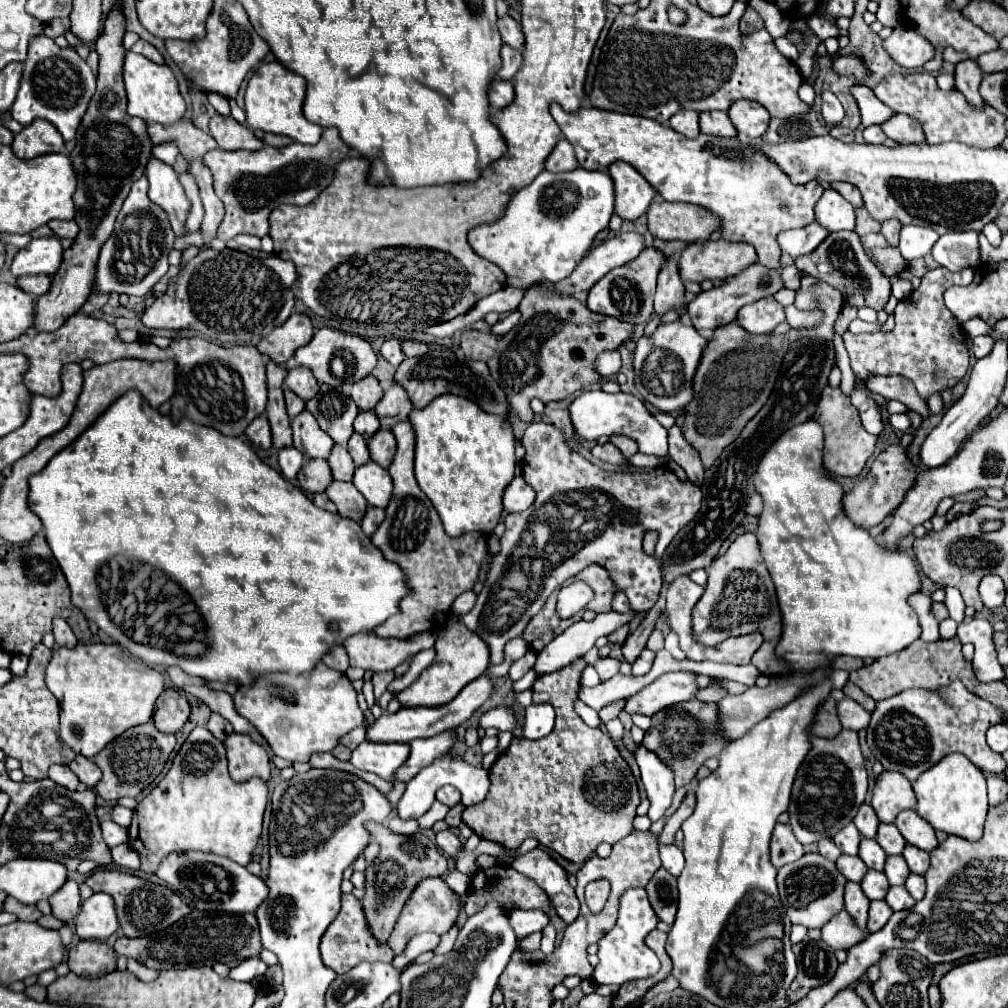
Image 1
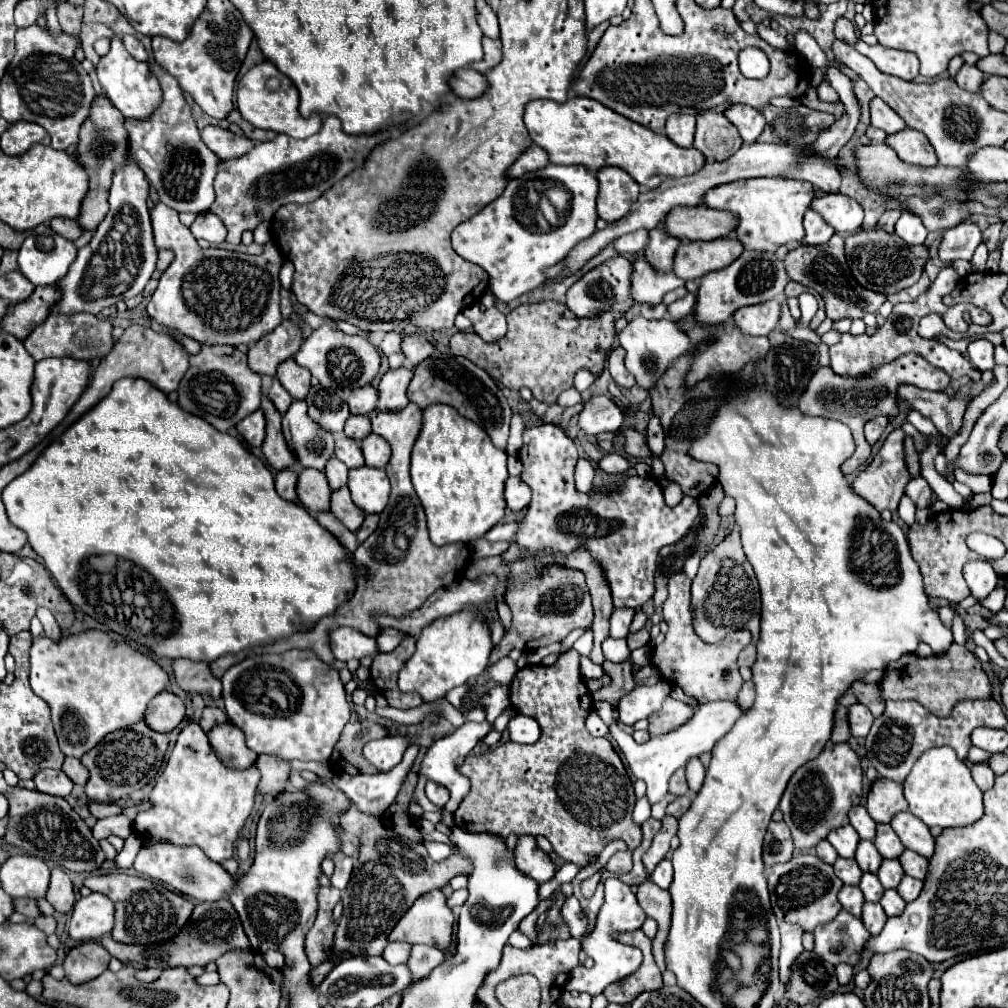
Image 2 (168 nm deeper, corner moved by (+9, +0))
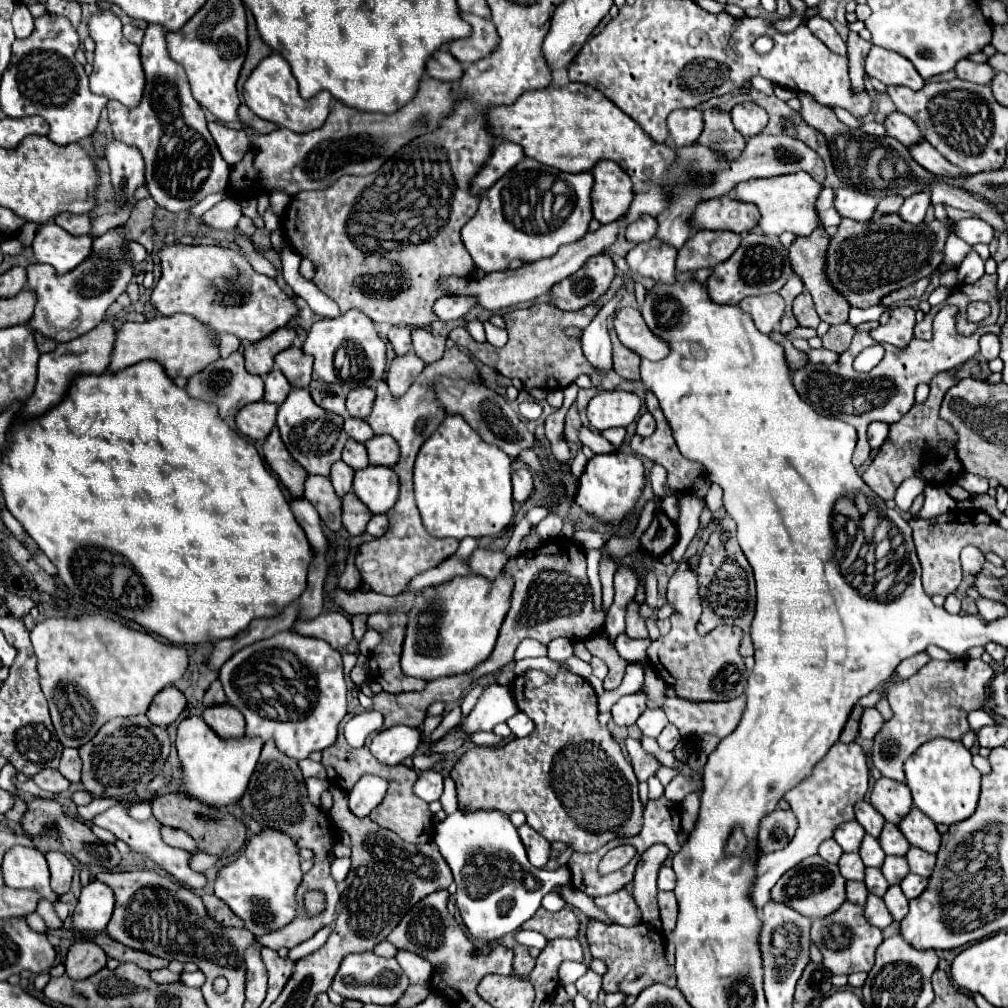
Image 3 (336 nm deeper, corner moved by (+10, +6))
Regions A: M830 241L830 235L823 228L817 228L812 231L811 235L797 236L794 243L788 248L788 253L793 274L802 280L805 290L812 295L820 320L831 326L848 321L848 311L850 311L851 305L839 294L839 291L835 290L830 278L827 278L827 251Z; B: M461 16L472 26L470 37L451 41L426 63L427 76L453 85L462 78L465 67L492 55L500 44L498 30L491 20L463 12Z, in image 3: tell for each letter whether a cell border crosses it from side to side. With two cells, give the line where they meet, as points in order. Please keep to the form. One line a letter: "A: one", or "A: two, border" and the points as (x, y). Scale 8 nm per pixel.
A: one
B: two, border (445, 49), (455, 58), (464, 67)

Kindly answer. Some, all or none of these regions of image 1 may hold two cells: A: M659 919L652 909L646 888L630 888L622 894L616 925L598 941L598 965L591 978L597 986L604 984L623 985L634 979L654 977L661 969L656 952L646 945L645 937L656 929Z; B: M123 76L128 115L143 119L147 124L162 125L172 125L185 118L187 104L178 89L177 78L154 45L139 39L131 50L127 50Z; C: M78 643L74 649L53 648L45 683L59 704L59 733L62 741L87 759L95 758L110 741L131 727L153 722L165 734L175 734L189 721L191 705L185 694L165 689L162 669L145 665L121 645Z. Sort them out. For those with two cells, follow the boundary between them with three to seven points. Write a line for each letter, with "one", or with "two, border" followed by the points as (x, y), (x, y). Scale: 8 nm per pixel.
A: one
B: two, border (130, 50), (147, 56), (155, 62), (164, 64)
C: two, border (165, 689), (155, 700), (152, 709), (152, 720)

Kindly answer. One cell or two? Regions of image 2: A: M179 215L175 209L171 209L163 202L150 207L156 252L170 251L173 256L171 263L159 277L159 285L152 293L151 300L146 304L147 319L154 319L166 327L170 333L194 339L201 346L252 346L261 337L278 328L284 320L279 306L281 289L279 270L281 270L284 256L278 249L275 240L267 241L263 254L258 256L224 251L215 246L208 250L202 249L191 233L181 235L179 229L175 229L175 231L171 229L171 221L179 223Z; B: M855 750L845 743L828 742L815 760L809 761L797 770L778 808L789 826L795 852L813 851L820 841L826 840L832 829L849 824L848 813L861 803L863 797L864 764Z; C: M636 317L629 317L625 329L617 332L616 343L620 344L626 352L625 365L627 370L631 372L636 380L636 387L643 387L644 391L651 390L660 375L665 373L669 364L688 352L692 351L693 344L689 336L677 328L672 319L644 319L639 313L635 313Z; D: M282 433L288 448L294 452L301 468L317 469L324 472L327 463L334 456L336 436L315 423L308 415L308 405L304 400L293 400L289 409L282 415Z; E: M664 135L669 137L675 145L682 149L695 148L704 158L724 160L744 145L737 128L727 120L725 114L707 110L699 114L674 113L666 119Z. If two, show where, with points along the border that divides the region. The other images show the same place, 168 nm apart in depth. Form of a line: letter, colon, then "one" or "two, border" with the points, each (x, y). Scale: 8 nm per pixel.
A: one
B: one
C: one
D: one
E: two, border (695, 115), (695, 131), (693, 147)

